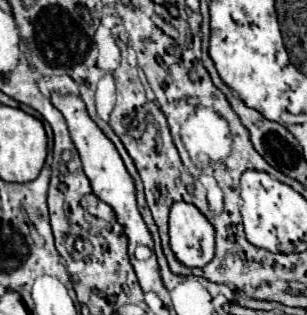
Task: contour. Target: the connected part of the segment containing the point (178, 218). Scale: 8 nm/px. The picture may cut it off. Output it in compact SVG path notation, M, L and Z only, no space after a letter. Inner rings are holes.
M178 202L170 210L170 248L188 268L204 268L214 258L214 228L192 204Z

